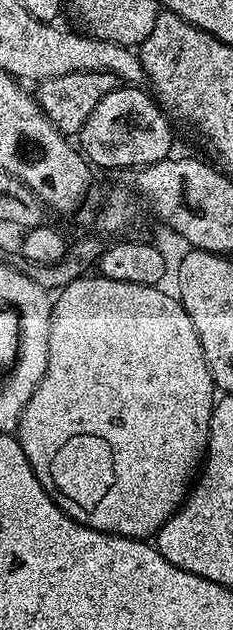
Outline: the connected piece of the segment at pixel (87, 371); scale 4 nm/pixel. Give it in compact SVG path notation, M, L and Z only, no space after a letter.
M84 276L73 280L58 291L54 299L49 324L49 364L45 368L41 384L37 384L29 404L25 404L25 412L21 412L17 437L37 480L41 480L45 492L49 492L51 499L73 521L106 534L147 540L158 534L159 529L183 505L183 499L187 497L200 473L207 453L209 424L211 414L215 411L217 387L211 379L209 364L205 360L205 352L197 336L197 328L193 328L193 320L189 320L185 308L174 293L166 294L159 286L142 286L132 282L109 280L102 276L91 277Z

